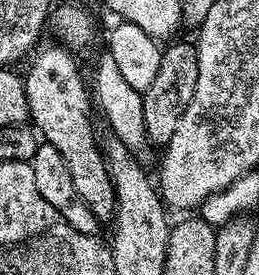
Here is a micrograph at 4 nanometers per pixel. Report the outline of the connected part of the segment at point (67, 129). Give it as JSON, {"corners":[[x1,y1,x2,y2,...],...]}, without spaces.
{"corners":[[60,44,52,45,42,45,32,55,34,58,29,71,24,71,23,74,29,117,38,135,44,141,50,142,59,152,59,156,63,156,67,163,67,172,71,172,75,192,79,192,83,204,87,204,87,208,95,212,98,223,105,224,117,210,117,201,109,166,101,153,99,134,93,131,91,92,88,87,85,88,85,82,81,79,81,70,73,59,76,58,74,51]]}

